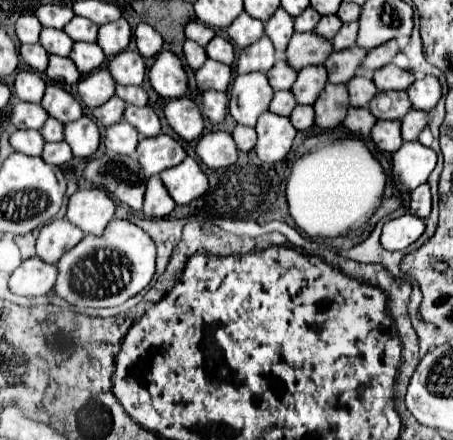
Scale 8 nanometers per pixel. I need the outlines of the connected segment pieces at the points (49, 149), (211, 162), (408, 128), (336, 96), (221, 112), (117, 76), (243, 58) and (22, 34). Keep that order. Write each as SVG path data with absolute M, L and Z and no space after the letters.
M59 141L59 143L47 143L41 157L43 157L47 163L51 163L51 165L63 165L63 163L67 163L67 161L73 157L73 153L71 153L69 143Z
M213 131L205 133L199 143L197 143L197 155L203 165L219 169L219 167L229 167L237 161L239 149L233 141L233 135L227 131Z
M411 109L409 115L405 115L401 123L403 123L403 127L401 127L403 139L405 139L405 141L415 141L415 139L419 137L419 133L427 127L427 123L429 123L429 113L427 113L427 111Z
M327 83L321 97L313 103L315 107L315 125L321 129L333 129L343 123L345 113L349 111L349 91L347 85Z
M205 91L203 93L203 115L213 121L219 123L225 119L227 115L227 95L221 91Z
M125 49L119 55L115 55L107 69L111 71L113 79L121 85L141 85L145 79L145 61L135 49Z
M263 35L257 43L245 47L237 59L237 73L251 73L251 71L261 71L267 73L269 67L275 63L275 47L269 41L267 35Z
M21 15L15 23L15 31L21 43L39 43L39 33L43 25L35 15Z

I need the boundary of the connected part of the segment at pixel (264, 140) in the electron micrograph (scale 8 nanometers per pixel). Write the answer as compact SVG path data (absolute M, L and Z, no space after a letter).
M265 111L259 117L255 131L259 137L255 145L255 153L265 163L281 161L289 153L291 143L297 135L297 129L293 127L289 117L281 117L271 111Z

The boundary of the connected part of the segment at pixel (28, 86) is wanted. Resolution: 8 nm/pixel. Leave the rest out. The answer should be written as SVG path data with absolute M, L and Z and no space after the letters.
M19 71L15 77L15 95L21 101L39 103L45 93L45 81L37 71Z

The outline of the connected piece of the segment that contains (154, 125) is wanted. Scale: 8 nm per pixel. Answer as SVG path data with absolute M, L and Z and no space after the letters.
M127 105L125 109L125 119L143 135L143 137L155 137L161 133L161 121L157 113L153 111L151 105L137 107L137 105Z

